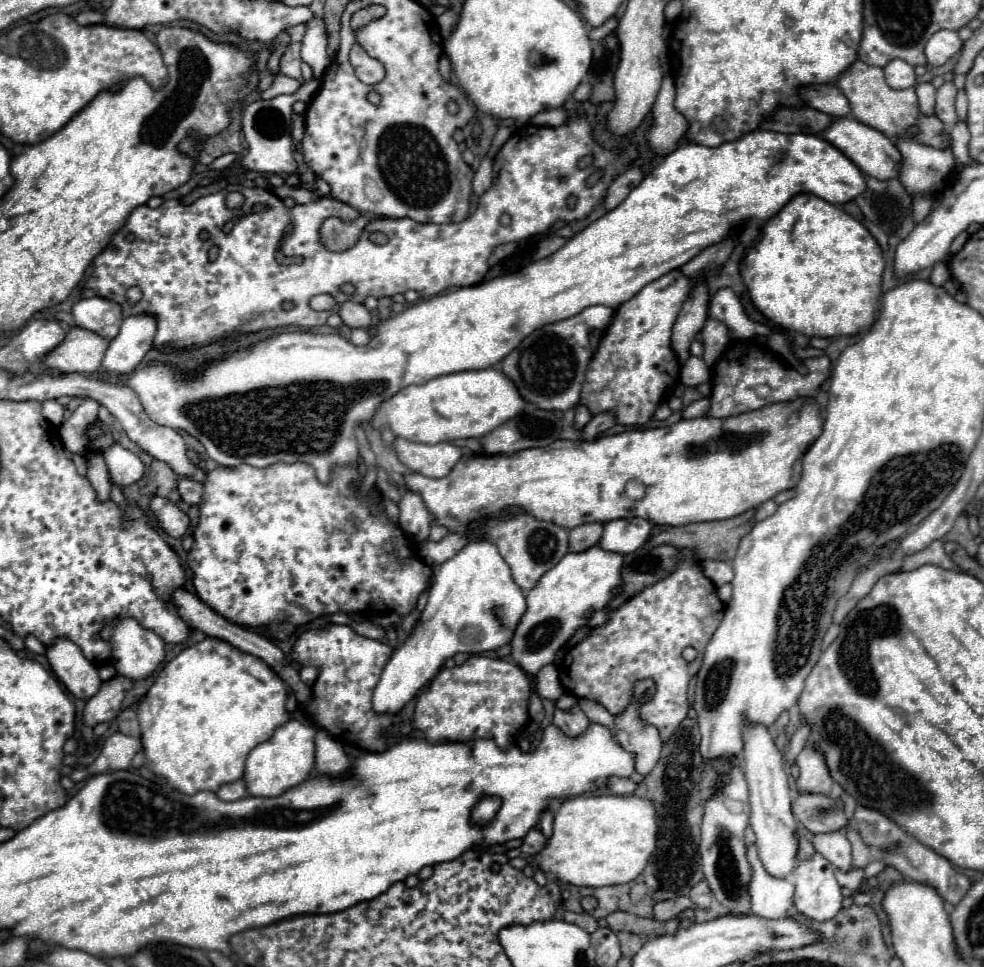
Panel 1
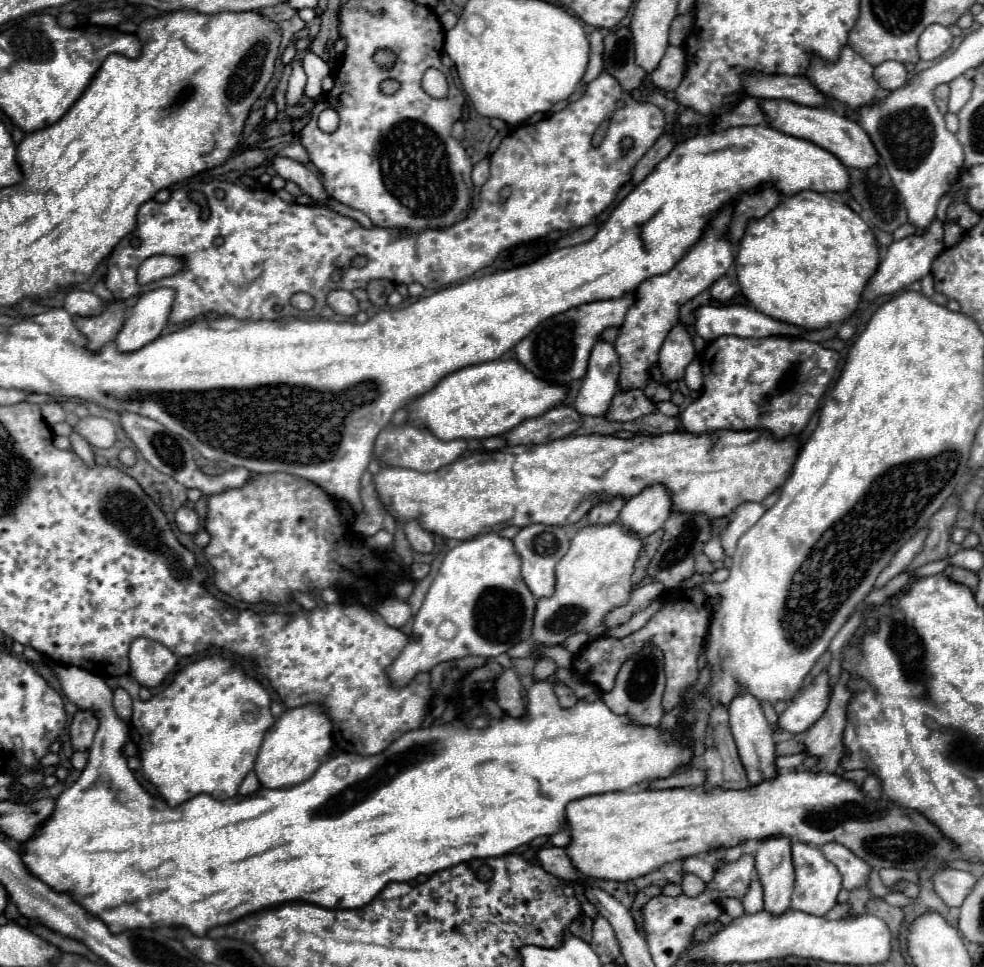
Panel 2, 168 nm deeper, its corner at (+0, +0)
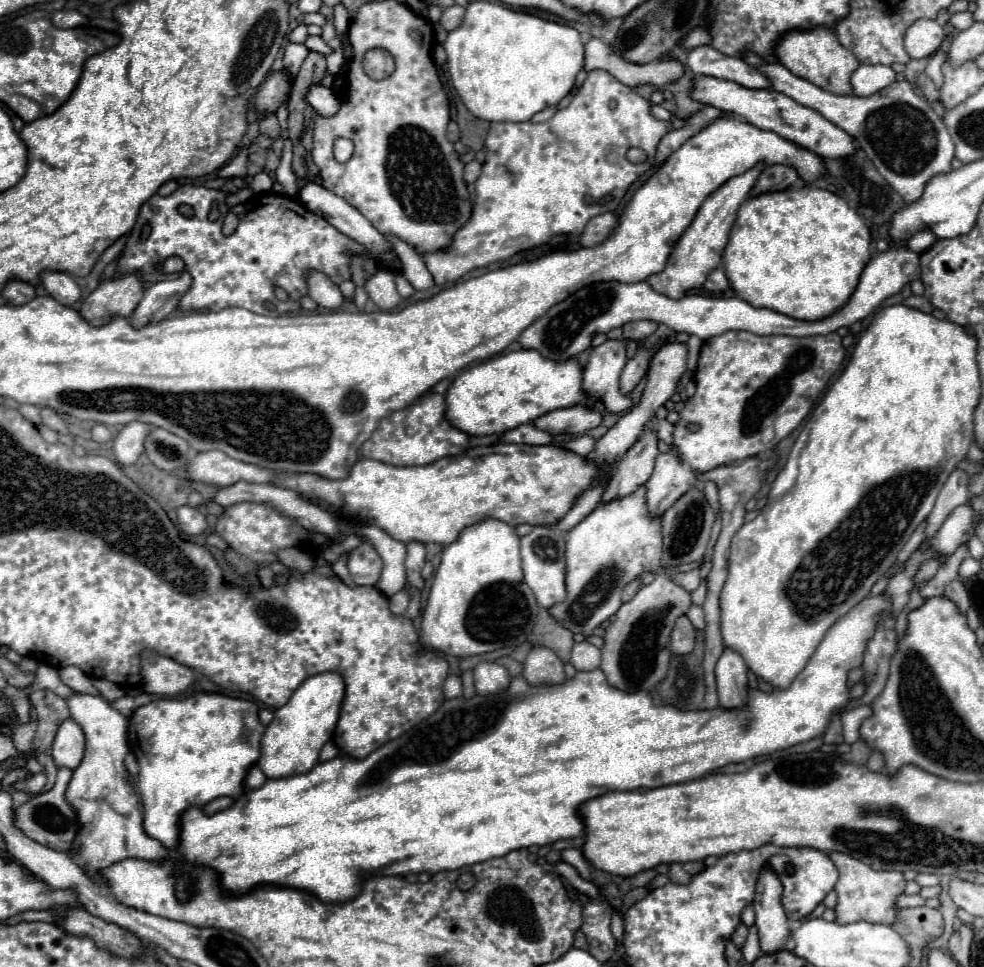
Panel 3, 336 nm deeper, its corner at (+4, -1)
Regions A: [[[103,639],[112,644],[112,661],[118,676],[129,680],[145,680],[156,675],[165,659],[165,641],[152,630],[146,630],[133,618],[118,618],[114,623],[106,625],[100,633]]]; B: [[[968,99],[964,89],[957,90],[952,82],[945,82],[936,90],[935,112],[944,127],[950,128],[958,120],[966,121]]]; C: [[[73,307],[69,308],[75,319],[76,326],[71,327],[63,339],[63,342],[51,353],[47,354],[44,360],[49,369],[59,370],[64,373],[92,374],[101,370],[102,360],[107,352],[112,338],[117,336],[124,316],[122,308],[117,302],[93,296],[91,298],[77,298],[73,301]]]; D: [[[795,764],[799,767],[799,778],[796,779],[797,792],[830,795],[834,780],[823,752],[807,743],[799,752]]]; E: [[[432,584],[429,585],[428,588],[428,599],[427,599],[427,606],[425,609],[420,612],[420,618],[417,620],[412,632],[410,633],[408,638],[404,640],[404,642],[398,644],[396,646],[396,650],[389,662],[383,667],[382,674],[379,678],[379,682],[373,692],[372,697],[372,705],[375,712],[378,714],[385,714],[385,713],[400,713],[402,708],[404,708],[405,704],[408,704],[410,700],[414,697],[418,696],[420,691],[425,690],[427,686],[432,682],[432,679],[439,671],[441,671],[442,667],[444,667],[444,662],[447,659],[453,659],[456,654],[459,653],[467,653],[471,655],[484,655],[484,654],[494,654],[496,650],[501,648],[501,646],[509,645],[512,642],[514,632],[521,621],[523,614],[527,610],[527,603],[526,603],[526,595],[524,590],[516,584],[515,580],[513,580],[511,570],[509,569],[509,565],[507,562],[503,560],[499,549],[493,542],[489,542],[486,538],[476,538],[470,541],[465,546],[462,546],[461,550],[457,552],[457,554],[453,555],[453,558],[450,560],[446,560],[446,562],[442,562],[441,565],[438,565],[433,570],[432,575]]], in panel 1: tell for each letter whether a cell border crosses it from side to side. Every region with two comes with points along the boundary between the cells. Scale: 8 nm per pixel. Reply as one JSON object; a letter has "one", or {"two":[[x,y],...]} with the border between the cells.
{"A":"one","B":{"two":[[957,90],[954,107],[958,119]]},"C":{"two":[[76,326],[95,330],[110,340]]},"D":"one","E":"one"}

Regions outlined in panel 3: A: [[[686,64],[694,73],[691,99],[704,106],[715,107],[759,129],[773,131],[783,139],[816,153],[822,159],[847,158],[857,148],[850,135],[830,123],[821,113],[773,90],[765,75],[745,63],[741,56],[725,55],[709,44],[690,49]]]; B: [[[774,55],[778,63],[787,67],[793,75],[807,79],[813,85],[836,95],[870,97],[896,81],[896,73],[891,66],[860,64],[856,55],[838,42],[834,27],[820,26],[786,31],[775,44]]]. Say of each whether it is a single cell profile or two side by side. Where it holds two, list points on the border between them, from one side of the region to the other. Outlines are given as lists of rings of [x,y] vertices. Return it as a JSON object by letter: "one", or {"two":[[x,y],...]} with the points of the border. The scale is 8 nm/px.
{"A":{"two":[[694,75],[708,74],[719,78],[727,78],[749,88],[770,87]]},"B":{"two":[[860,64],[849,77],[852,93]]}}

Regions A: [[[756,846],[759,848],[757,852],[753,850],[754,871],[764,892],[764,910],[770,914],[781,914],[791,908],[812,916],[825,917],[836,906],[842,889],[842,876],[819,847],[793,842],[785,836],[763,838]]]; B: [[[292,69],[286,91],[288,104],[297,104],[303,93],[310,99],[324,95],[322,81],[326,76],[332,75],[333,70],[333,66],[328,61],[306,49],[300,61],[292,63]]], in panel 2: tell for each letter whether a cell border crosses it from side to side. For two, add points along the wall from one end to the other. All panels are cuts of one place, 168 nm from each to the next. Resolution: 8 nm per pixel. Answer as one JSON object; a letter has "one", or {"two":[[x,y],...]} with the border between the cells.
{"A":{"two":[[793,842],[791,844],[791,854],[795,876],[791,892],[791,907]]},"B":{"two":[[300,60],[306,76],[304,92]]}}

